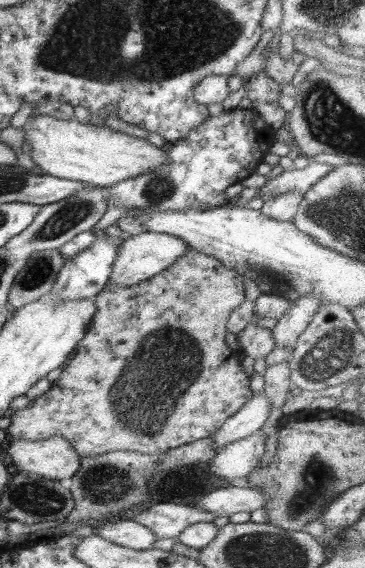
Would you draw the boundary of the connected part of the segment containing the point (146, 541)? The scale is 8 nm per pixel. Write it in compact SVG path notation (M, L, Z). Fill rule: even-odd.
M128 518L120 521L110 521L95 528L94 534L132 550L154 549L154 542L159 538L154 536L150 528Z

